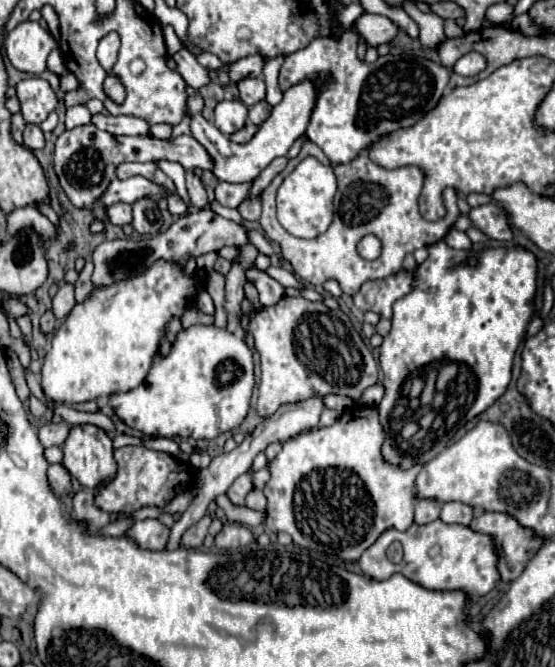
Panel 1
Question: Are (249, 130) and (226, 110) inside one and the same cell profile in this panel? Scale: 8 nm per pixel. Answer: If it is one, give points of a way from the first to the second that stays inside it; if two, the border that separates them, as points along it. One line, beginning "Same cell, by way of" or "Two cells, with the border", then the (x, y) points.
Two cells, with the border (229, 136), (231, 136), (233, 133), (236, 133), (237, 131), (240, 131), (245, 126), (245, 123), (248, 120)

